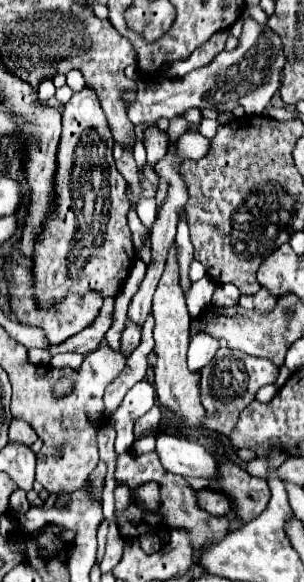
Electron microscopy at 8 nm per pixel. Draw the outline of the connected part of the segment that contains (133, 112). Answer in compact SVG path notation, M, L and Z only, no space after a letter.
M243 17L243 23L245 25L243 35L239 39L239 47L231 53L219 53L211 65L195 69L181 79L139 79L137 97L133 103L127 105L129 121L135 127L155 125L159 119L173 119L175 115L181 115L191 107L209 107L215 111L233 111L235 107L243 107L245 115L261 115L265 105L279 89L285 55L279 37L269 27L259 25L247 17Z

